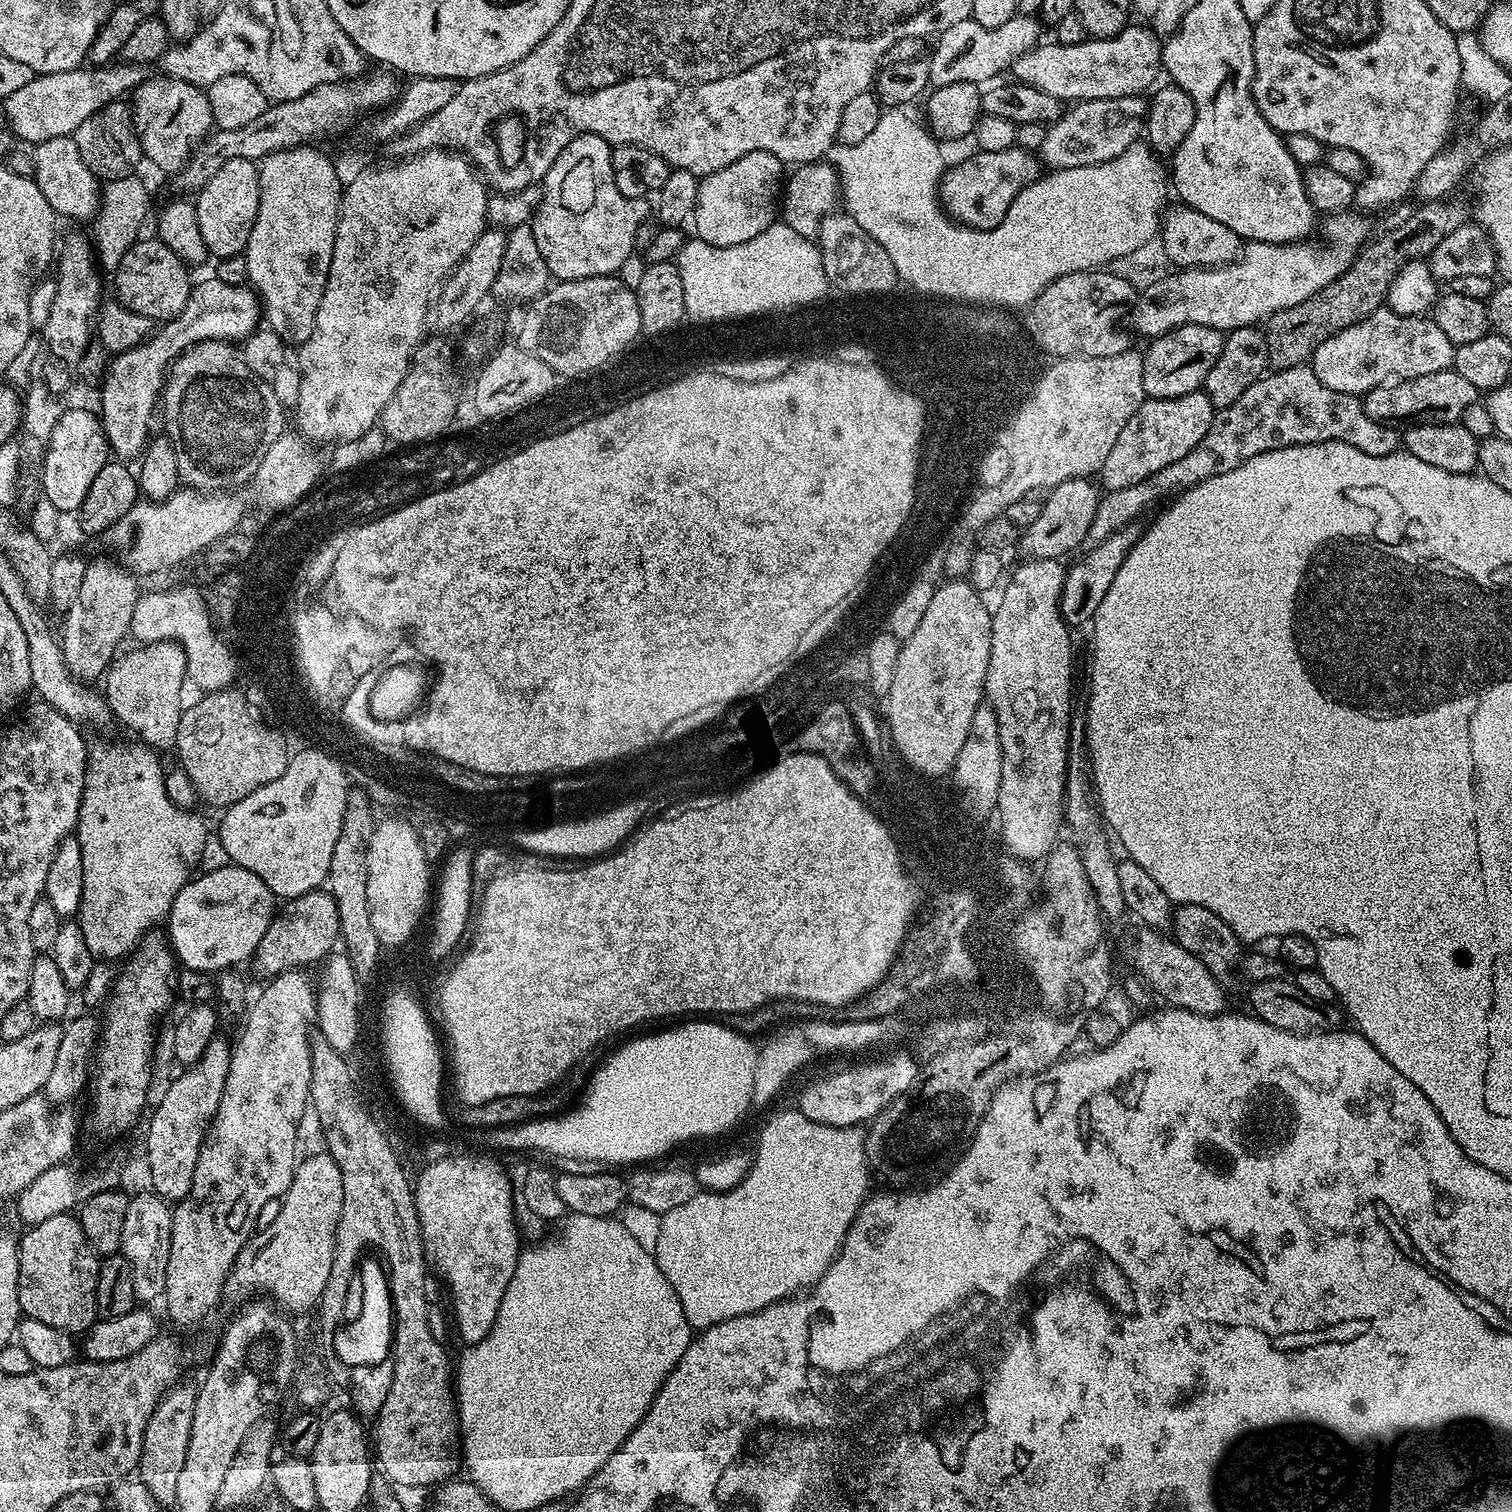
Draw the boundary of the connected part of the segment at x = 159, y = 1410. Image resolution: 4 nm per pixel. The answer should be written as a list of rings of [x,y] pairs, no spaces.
[[[185,1382],[177,1383],[164,1393],[142,1438],[142,1454],[138,1469],[138,1480],[150,1490],[154,1500],[165,1510],[171,1509],[178,1498],[178,1478],[186,1463],[186,1446],[190,1446],[190,1426],[194,1426],[194,1402],[197,1389]]]

